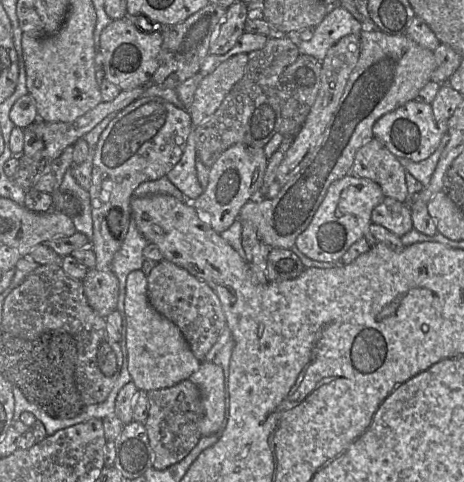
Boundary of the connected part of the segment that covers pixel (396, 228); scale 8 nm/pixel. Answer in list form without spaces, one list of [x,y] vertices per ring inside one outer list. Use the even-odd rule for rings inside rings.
[[[385,197],[372,211],[372,222],[379,224],[400,238],[413,229],[411,209],[406,202]]]

